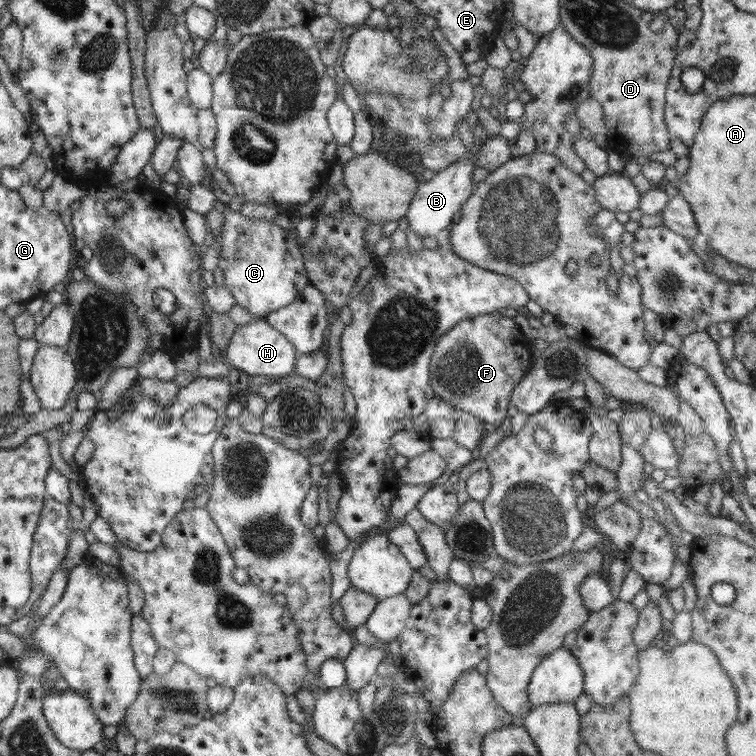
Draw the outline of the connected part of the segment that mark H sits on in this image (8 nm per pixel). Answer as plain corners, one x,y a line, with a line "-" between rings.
262,319
244,326
237,326
222,353
234,369
239,368
249,376
262,374
268,378
292,375
298,354
294,345
283,334
272,328
268,321

